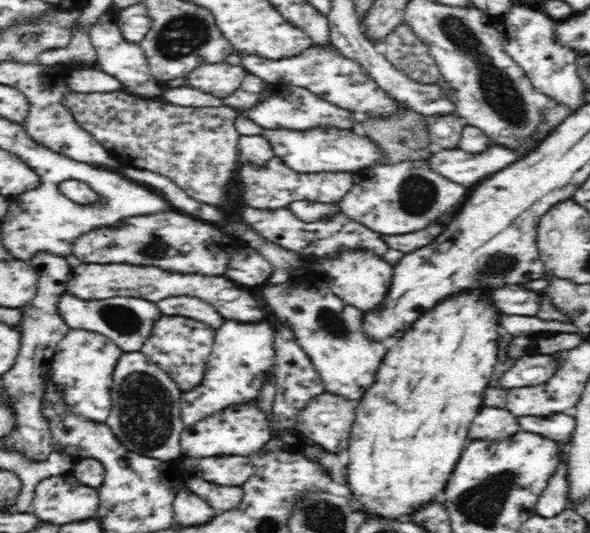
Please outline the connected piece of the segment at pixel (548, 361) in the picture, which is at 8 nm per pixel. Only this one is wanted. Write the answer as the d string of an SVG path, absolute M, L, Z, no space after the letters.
M524 355L514 366L500 376L500 386L510 390L520 386L544 384L559 367L554 355Z

